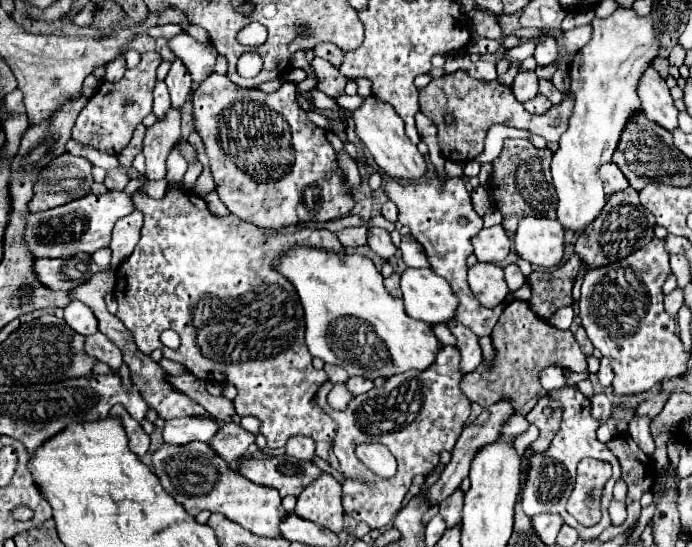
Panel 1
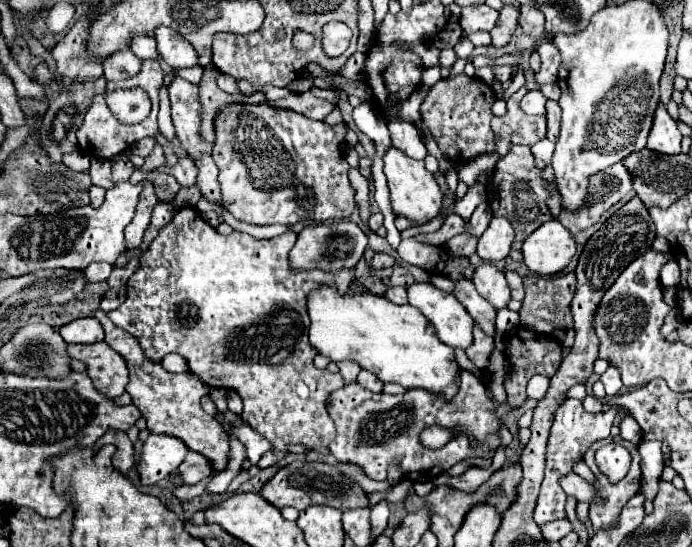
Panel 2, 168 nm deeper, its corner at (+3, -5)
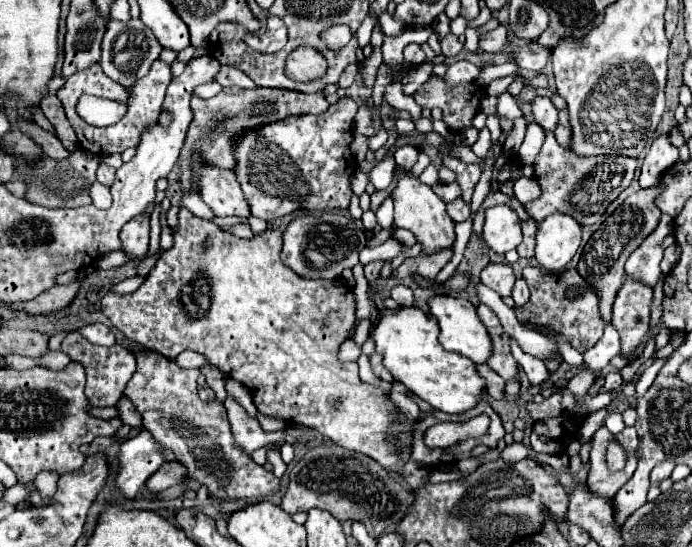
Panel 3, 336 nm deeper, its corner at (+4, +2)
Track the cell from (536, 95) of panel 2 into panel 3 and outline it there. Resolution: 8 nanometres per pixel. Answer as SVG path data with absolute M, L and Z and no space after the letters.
M535 97L531 109L533 109L533 115L535 115L537 123L539 123L543 129L555 131L557 121L559 121L559 117L557 117L559 111L557 111L555 105L551 103L551 99L547 99L547 97Z

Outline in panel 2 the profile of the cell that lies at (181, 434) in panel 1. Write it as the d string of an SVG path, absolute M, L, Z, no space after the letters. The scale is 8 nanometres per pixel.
M150 434L144 442L142 460L140 460L140 476L144 484L156 484L164 480L174 468L186 458L188 448L182 440L168 434Z

